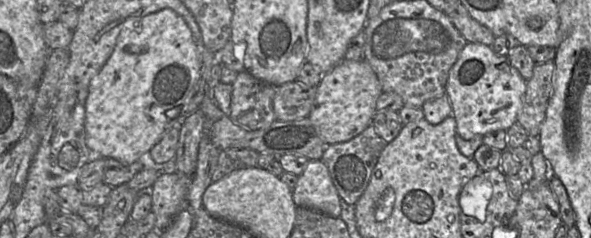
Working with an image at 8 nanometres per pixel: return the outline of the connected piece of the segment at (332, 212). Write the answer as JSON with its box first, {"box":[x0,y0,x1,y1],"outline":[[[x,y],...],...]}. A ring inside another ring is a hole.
{"box":[292,160,341,218],"outline":[[[309,160],[292,190],[297,207],[307,207],[333,218],[341,215],[341,199],[323,160]]]}

